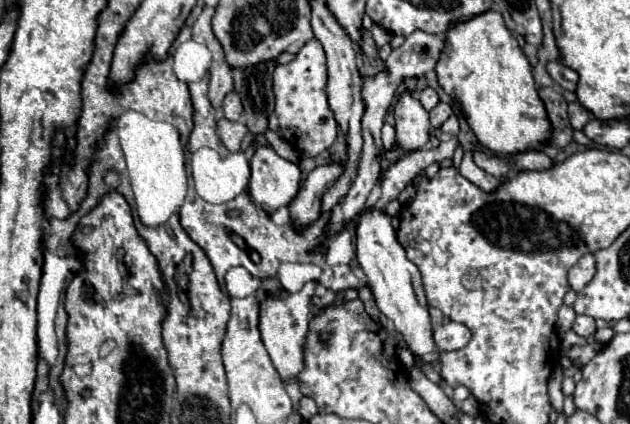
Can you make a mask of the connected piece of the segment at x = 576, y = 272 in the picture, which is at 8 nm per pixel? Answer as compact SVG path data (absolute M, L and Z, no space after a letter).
M586 253L584 257L580 257L580 261L568 271L568 283L570 287L580 293L580 289L584 289L588 285L588 281L594 277L596 271L596 263L594 263L594 255Z

